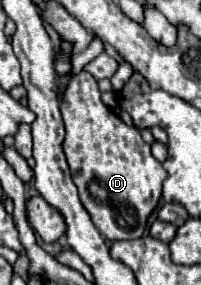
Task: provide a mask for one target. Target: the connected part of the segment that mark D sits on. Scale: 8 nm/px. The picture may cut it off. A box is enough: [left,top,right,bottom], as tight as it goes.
[61,72,167,240]

